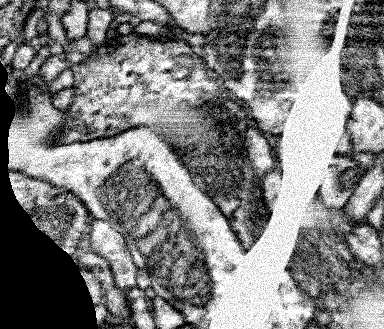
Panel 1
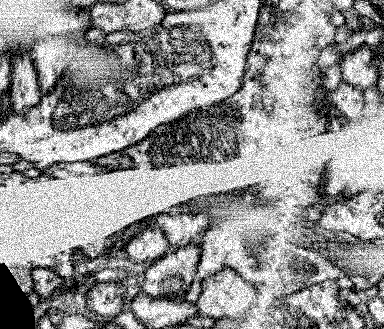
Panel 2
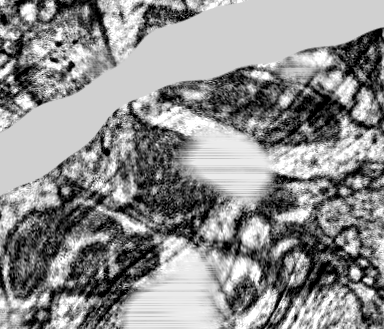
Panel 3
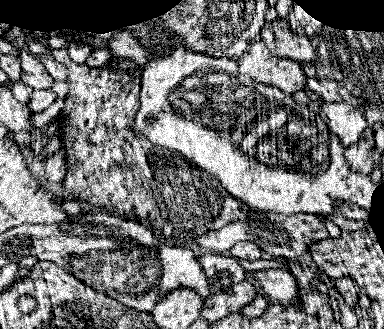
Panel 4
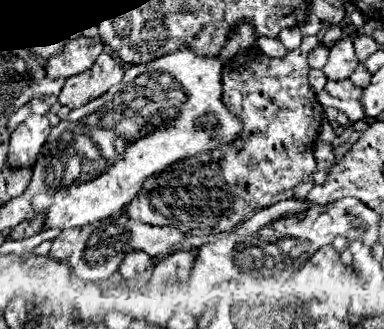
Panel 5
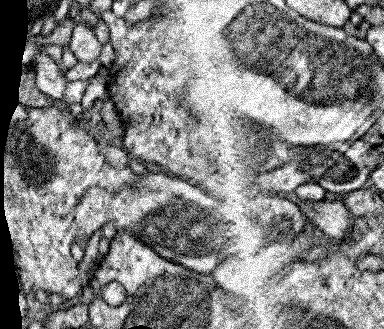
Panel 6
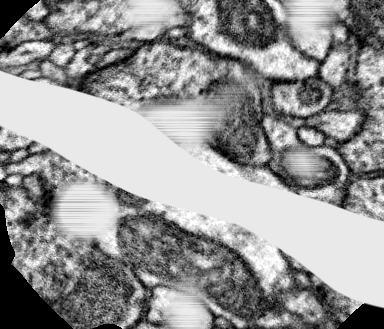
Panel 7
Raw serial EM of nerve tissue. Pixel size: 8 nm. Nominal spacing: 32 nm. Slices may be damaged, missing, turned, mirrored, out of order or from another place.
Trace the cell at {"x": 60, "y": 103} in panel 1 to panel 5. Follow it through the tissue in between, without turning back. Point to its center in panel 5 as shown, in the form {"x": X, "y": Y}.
{"x": 272, "y": 48}

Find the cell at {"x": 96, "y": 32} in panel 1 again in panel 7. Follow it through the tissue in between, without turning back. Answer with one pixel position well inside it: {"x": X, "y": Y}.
{"x": 50, "y": 69}

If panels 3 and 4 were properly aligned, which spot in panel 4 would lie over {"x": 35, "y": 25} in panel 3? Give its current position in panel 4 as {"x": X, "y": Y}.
{"x": 83, "y": 67}

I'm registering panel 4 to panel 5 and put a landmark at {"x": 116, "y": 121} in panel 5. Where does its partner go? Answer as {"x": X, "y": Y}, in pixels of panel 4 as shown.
{"x": 238, "y": 110}

